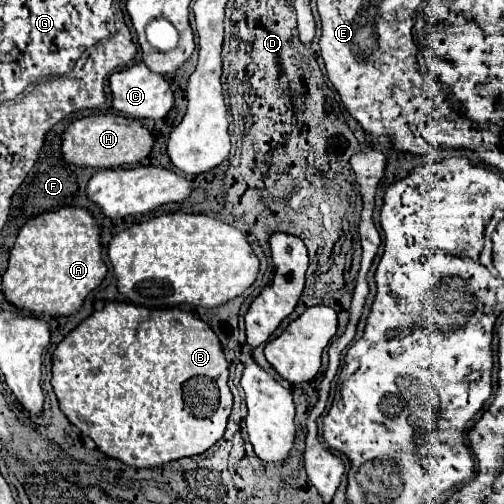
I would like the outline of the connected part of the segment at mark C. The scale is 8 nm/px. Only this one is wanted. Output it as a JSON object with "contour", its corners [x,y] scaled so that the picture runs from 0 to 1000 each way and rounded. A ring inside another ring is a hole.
{"contour":[[[284,125],[260,129],[216,153],[216,177],[224,196],[224,216],[256,236],[323,236],[343,212],[343,181],[323,149],[296,141]]]}

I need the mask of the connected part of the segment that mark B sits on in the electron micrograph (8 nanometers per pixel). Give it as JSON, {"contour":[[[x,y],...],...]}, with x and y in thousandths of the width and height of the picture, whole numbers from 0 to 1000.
{"contour":[[[220,597],[212,601],[200,617],[188,617],[185,625],[177,625],[169,637],[161,637],[109,692],[105,700],[105,776],[117,792],[117,808],[121,815],[133,823],[133,831],[169,863],[181,867],[188,875],[188,883],[196,887],[200,899],[208,899],[212,907],[224,907],[248,923],[260,927],[315,927],[327,923],[335,915],[359,911],[359,907],[383,907],[395,899],[407,899],[415,887],[423,887],[446,859],[450,847],[450,831],[462,808],[462,784],[450,768],[450,748],[454,748],[454,724],[446,716],[438,681],[431,673],[431,665],[423,661],[423,653],[403,641],[395,629],[387,629],[375,617],[363,617],[355,609],[343,613],[312,613],[300,617],[292,609],[272,609],[248,597]]]}

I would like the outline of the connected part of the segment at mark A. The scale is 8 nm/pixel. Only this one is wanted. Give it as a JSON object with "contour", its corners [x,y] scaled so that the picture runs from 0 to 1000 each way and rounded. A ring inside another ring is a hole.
{"contour":[[[125,411],[58,435],[34,466],[18,506],[14,538],[6,542],[6,585],[42,617],[93,629],[149,625],[165,593],[188,573],[212,530],[200,514],[196,450],[181,423],[161,411]]]}

